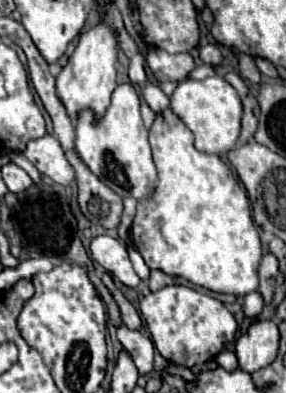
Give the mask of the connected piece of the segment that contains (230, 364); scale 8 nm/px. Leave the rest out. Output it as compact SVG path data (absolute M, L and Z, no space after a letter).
M223 350L215 360L225 370L235 370L237 368L237 356L233 352L229 352L229 350Z

